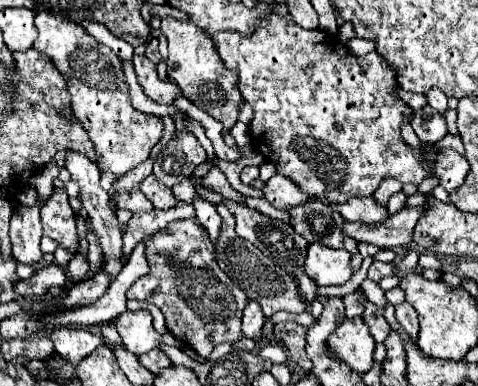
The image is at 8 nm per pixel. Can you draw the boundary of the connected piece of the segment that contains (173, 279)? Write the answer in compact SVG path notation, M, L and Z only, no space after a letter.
M187 218L171 222L165 230L157 232L145 242L151 272L149 276L143 276L143 280L137 280L127 290L127 296L131 300L155 304L165 316L167 330L181 344L187 344L203 358L207 358L221 342L239 342L243 338L241 316L249 298L217 266L215 248L207 232L203 232L195 220Z

